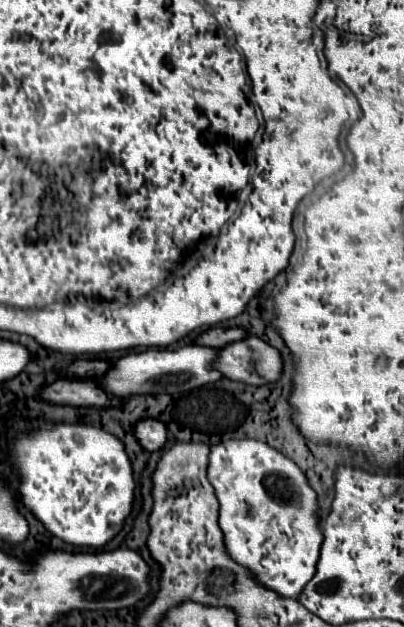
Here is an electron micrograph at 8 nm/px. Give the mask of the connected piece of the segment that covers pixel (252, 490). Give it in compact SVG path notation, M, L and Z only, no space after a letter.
M232 440L210 446L208 480L220 504L218 524L224 532L224 546L232 560L244 566L256 582L278 592L282 598L298 598L316 572L322 532L316 518L316 492L308 486L304 472L284 454L258 440Z

